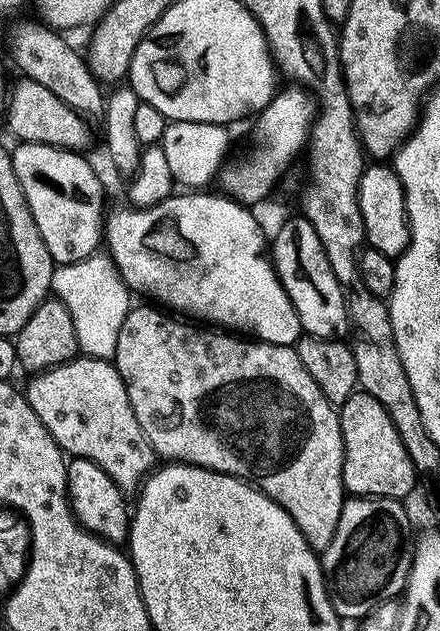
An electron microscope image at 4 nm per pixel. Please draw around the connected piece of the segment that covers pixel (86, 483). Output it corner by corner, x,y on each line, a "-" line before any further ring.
78,459
72,462
63,470
64,508
72,524
94,544
109,551
122,550
122,545
129,541
124,502
97,467

